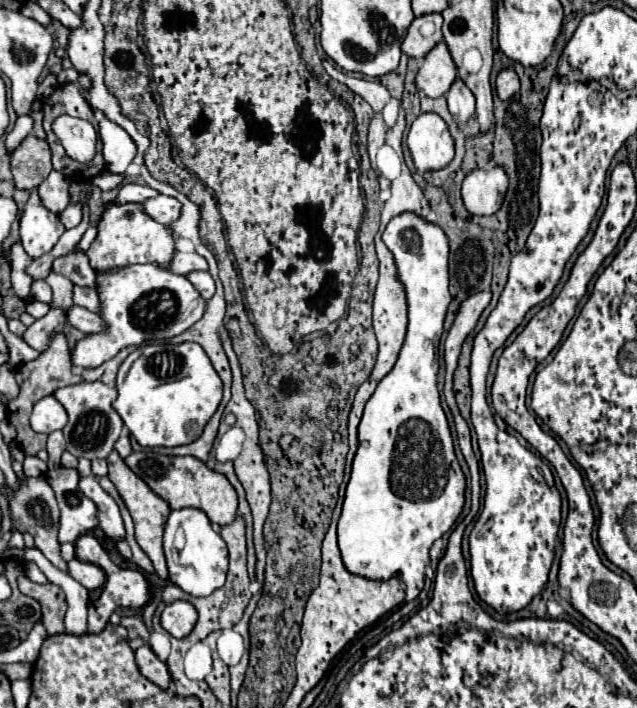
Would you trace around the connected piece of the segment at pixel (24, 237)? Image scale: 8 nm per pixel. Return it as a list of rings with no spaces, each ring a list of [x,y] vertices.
[[[35,190],[31,192],[31,196],[27,200],[19,222],[21,222],[21,228],[19,228],[21,244],[33,260],[51,252],[53,246],[57,244],[57,240],[61,238],[61,234],[65,232],[65,226],[61,224],[59,216],[51,214],[41,204]]]

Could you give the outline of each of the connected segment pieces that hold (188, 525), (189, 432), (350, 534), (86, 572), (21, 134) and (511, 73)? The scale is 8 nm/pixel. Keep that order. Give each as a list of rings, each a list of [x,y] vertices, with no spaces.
[[[181,508],[169,514],[163,534],[163,550],[169,566],[169,580],[191,596],[209,596],[225,584],[229,554],[225,540],[211,528],[203,510]]]
[[[195,342],[141,346],[121,364],[117,372],[117,390],[119,396],[113,408],[135,440],[149,448],[181,446],[197,440],[223,396],[219,374],[213,364],[209,364],[205,350]]]
[[[403,212],[399,216],[395,216],[385,232],[383,232],[383,242],[387,244],[387,248],[393,252],[395,260],[397,260],[397,272],[401,276],[401,282],[405,284],[405,292],[407,292],[407,300],[409,300],[409,326],[407,326],[407,336],[405,336],[405,342],[403,342],[403,348],[399,352],[399,358],[397,358],[397,364],[393,366],[393,370],[379,382],[375,394],[369,398],[367,406],[365,406],[365,412],[363,412],[363,418],[361,418],[361,424],[359,424],[359,450],[355,454],[355,460],[353,460],[353,470],[351,470],[351,480],[347,484],[347,492],[345,492],[345,502],[343,502],[343,512],[341,512],[341,518],[339,518],[339,526],[337,526],[337,536],[339,536],[339,550],[341,550],[341,556],[343,556],[343,562],[345,562],[345,568],[357,576],[365,576],[365,578],[371,578],[371,580],[389,580],[391,576],[397,576],[405,582],[405,600],[411,602],[413,598],[419,596],[419,592],[423,590],[423,582],[425,582],[425,566],[429,564],[429,548],[433,546],[435,540],[439,540],[445,532],[451,530],[451,526],[455,524],[455,520],[459,518],[461,510],[463,510],[463,504],[465,504],[465,474],[457,462],[457,456],[455,456],[455,450],[453,450],[453,438],[451,438],[451,430],[449,430],[449,422],[447,422],[447,416],[441,408],[441,398],[439,390],[437,390],[437,370],[439,370],[439,364],[437,364],[437,356],[435,356],[435,350],[437,350],[437,344],[443,334],[443,320],[445,320],[445,314],[447,314],[447,306],[451,302],[451,294],[449,294],[449,238],[447,234],[437,226],[437,224],[431,224],[427,222],[425,218],[421,218],[419,214],[415,212]]]
[[[77,558],[69,562],[69,574],[79,584],[83,584],[87,590],[95,590],[95,588],[101,588],[105,584],[105,572],[99,566],[89,564],[89,562],[81,562]]]
[[[23,114],[23,116],[17,118],[15,128],[11,130],[11,134],[9,134],[7,140],[5,140],[9,152],[13,152],[13,150],[17,148],[17,144],[21,144],[21,140],[23,140],[27,134],[31,134],[31,128],[33,128],[33,118],[31,118],[29,114]]]
[[[501,70],[497,74],[497,82],[495,82],[497,94],[501,100],[511,98],[515,92],[519,92],[519,76],[515,70]]]

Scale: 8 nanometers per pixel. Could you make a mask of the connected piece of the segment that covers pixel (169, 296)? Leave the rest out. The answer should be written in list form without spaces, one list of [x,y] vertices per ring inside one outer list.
[[[133,264],[119,268],[117,272],[99,274],[97,284],[101,318],[107,322],[107,330],[101,334],[89,334],[77,342],[71,352],[71,362],[81,368],[99,366],[125,346],[169,340],[193,326],[205,312],[205,300],[195,286],[185,276],[177,276],[157,264]]]

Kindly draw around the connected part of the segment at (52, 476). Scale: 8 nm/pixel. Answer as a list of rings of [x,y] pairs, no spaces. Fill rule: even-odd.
[[[61,466],[57,470],[49,470],[45,480],[51,484],[61,508],[59,542],[75,542],[81,534],[99,524],[97,506],[81,492],[77,470]]]

